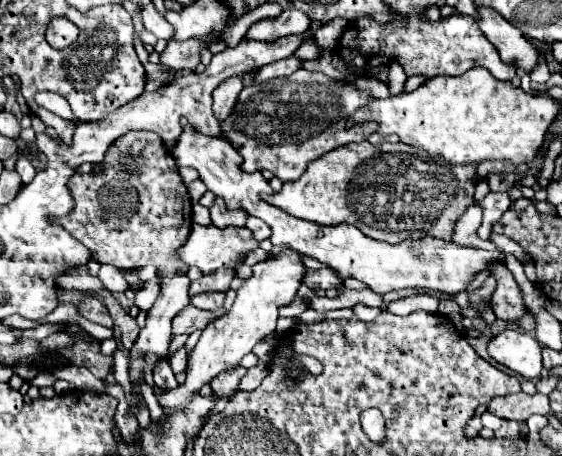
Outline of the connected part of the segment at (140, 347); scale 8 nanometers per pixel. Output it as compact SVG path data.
M176 275L176 277L162 277L162 291L158 295L158 299L154 301L152 309L146 315L146 327L140 331L134 347L130 349L130 377L132 379L144 379L142 367L144 367L144 355L146 351L156 351L160 355L160 359L164 359L168 355L168 343L172 337L172 319L176 313L180 313L188 303L190 303L190 279L186 275Z

